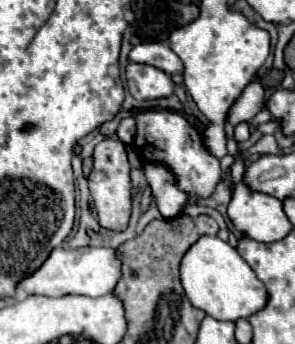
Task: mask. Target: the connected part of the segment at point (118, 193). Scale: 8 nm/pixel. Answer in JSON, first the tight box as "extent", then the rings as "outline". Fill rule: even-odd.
{"extent":[89,139,131,231],"outline":[[[103,139],[93,151],[93,169],[89,175],[89,191],[99,215],[99,225],[105,229],[123,231],[131,215],[131,179],[125,147],[119,139]]]}

